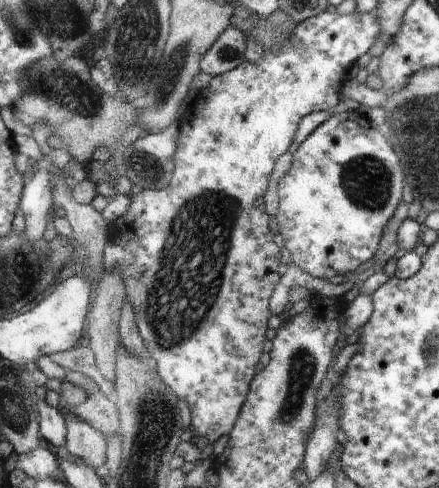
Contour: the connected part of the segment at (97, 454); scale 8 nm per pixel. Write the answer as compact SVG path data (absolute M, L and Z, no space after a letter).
M64 413L63 417L67 428L65 447L68 454L82 458L94 469L107 464L106 436L70 413Z

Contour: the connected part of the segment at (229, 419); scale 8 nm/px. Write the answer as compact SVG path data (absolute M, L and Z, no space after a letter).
M327 9L316 16L307 18L305 21L300 21L298 26L296 26L296 32L294 36L291 36L287 46L284 50L280 52L273 53L270 50L263 50L264 56L258 60L258 62L248 62L248 59L244 60L240 66L230 70L226 74L220 76L213 76L210 80L210 84L206 88L199 89L193 102L190 104L189 111L185 116L182 116L179 120L178 128L179 135L177 140L177 145L174 154L174 170L171 176L171 181L160 190L152 189L136 189L129 195L131 204L125 214L120 217L117 221L114 221L111 226L111 233L109 240L111 245L106 245L105 248L105 268L108 271L120 272L122 276L122 282L124 282L125 289L127 290L127 297L130 300L130 304L133 304L135 309L136 324L139 330L139 334L150 353L152 363L157 369L158 376L160 380L164 382L166 386L177 396L178 400L184 400L190 408L190 420L192 425L192 436L193 441L199 441L202 445L208 442L216 442L219 439L224 439L224 434L229 434L229 432L234 428L234 422L240 410L242 410L242 404L246 402L246 394L250 390L250 384L254 380L254 376L258 374L258 371L263 367L265 360L268 357L266 353L266 336L270 336L270 320L274 320L274 308L270 308L270 300L274 300L274 292L278 292L278 284L282 284L282 248L278 247L278 240L274 240L274 228L270 228L270 224L274 224L274 216L270 216L270 212L266 212L266 192L270 192L270 180L274 180L274 168L278 168L278 160L282 160L282 156L286 156L286 152L290 152L290 148L294 148L294 140L298 140L298 132L302 132L302 124L306 124L306 116L314 116L316 110L327 110L331 111L340 102L340 88L344 86L344 82L348 82L348 66L352 66L352 62L362 56L364 52L370 50L370 46L374 44L374 38L378 36L380 32L380 21L378 20L378 14L376 11L368 12L368 14L360 14L360 12L354 11L348 15L338 14L338 12L329 12Z

